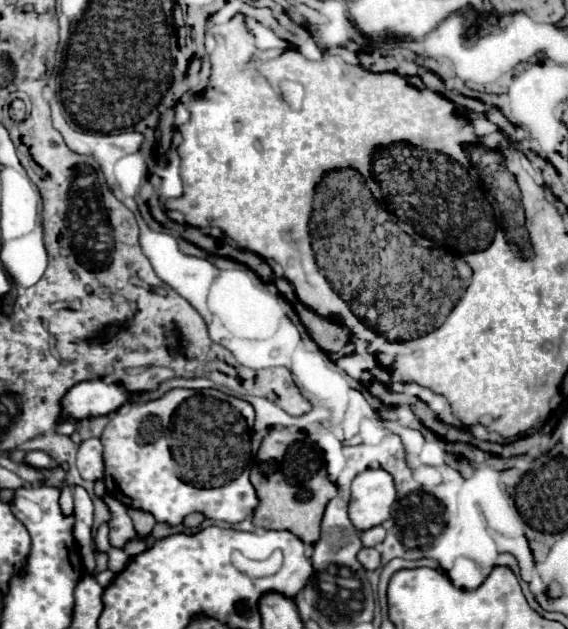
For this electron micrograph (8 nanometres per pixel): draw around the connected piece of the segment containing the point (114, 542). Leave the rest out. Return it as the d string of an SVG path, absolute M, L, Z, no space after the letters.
M105 495L103 499L113 513L113 517L109 519L109 529L111 529L109 531L109 543L111 543L111 547L123 549L123 545L135 537L135 529L133 529L131 517L127 515L127 507L109 495Z

